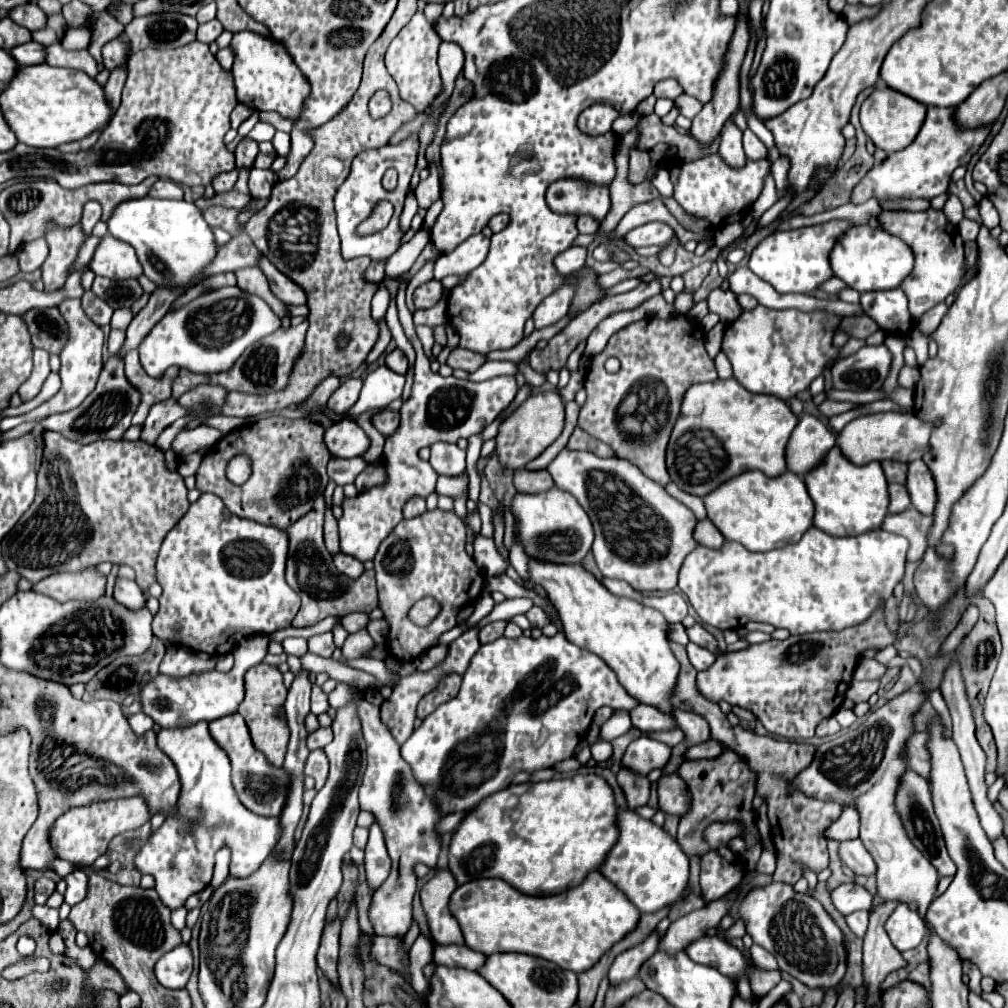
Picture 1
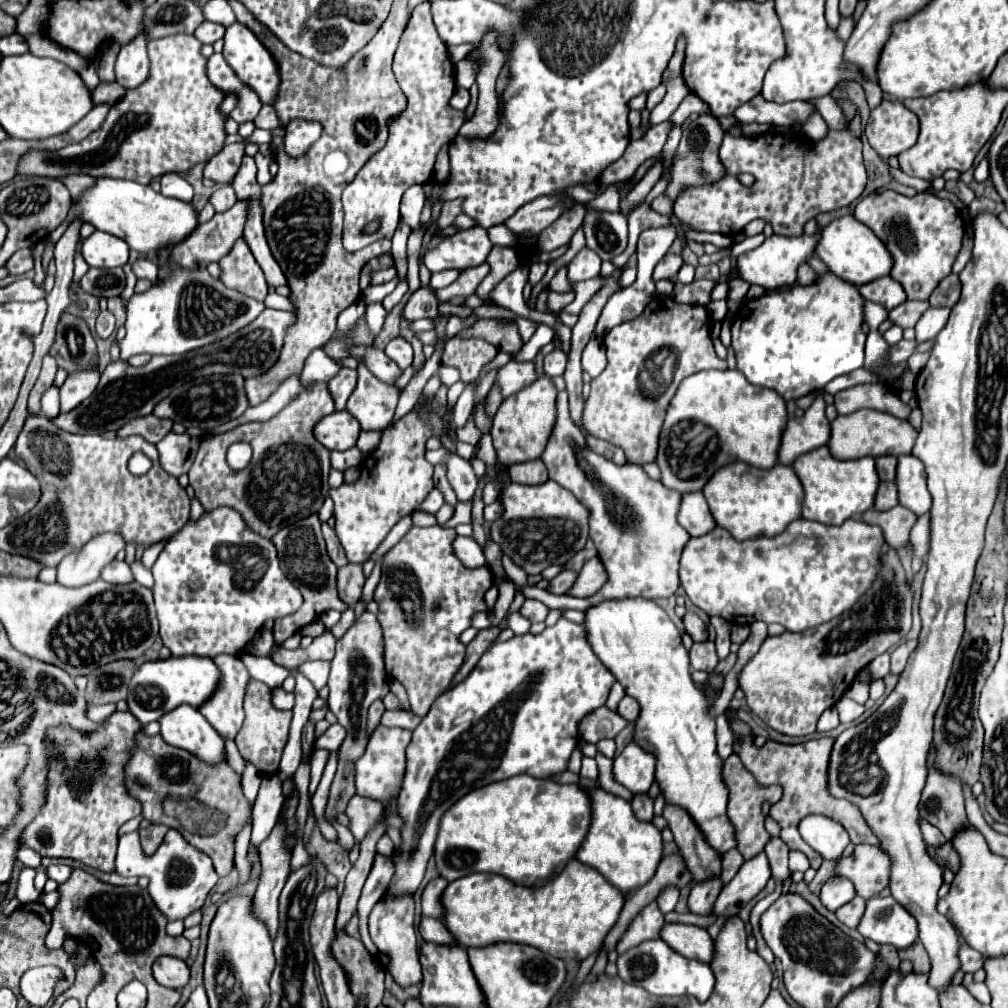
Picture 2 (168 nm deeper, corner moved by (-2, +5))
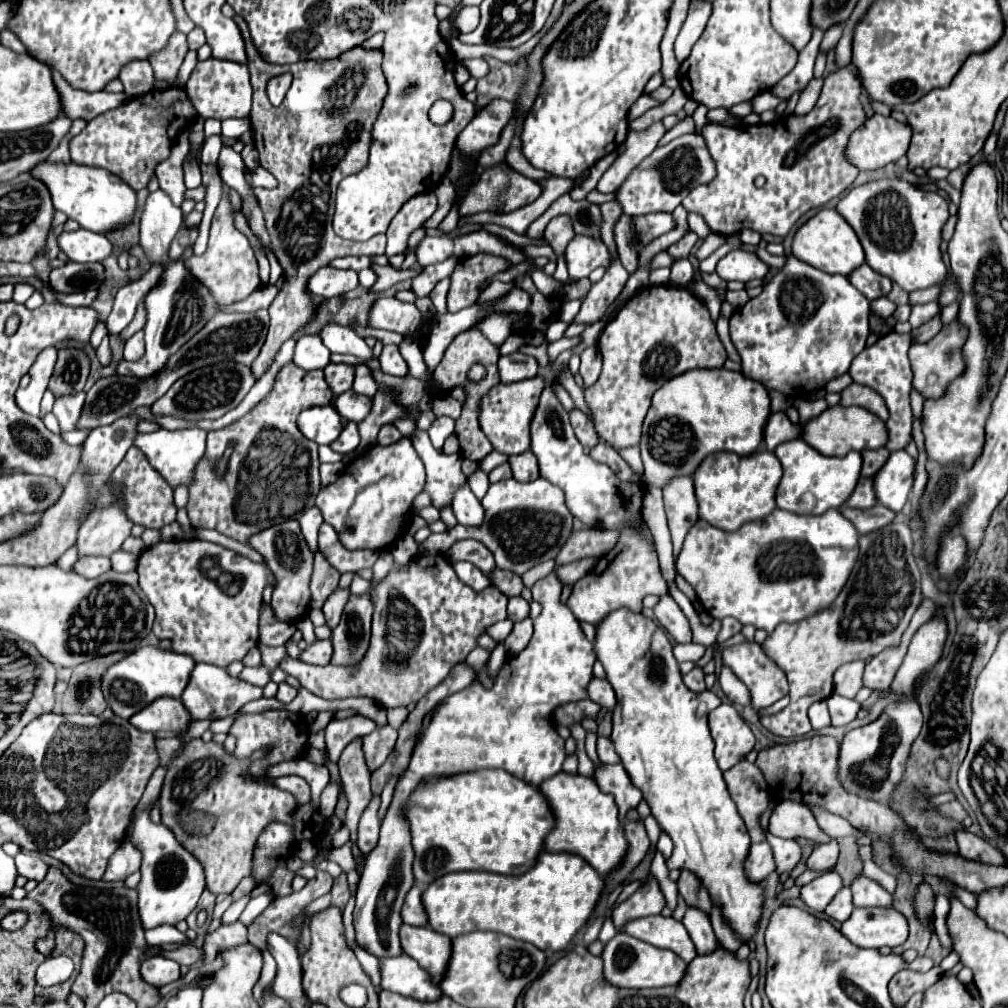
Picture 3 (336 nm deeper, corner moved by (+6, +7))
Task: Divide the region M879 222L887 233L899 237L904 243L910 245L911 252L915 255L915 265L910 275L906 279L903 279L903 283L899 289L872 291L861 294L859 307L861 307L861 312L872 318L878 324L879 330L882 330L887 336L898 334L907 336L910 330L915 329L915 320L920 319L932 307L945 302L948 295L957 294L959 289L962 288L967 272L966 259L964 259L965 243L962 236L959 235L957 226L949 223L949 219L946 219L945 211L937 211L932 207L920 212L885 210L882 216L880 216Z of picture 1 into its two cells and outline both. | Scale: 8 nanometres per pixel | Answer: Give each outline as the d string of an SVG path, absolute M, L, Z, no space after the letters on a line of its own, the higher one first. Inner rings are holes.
M932 207L920 212L885 210L879 222L887 233L899 237L910 245L911 252L915 255L914 269L900 285L908 298L912 318L920 319L932 307L945 302L948 295L959 292L967 272L966 259L964 259L965 243L959 235L957 226L946 219L944 210L937 211Z
M902 288L861 294L859 307L887 336L907 336L910 330L915 329L915 319Z

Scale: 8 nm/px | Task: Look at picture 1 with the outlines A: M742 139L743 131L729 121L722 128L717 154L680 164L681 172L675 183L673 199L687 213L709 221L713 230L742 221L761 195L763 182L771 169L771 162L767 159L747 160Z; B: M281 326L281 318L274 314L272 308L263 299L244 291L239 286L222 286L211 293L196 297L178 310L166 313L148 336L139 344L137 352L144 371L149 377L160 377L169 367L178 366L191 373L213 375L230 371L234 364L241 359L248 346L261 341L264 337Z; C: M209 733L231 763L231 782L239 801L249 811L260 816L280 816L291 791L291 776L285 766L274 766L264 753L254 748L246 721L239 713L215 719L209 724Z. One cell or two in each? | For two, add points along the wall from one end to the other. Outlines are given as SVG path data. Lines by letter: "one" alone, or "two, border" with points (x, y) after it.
A: two, border (716, 154), (730, 167), (734, 168), (744, 165), (747, 160)
B: one
C: one

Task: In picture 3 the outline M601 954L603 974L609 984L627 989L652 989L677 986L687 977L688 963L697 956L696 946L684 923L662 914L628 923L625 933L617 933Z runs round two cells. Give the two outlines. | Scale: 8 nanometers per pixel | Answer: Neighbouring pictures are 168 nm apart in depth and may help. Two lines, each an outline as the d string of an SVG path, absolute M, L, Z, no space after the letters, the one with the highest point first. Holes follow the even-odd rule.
M657 914L634 920L628 923L625 934L675 952L686 963L697 956L696 946L690 939L684 923L672 916Z
M617 933L608 941L601 954L603 974L609 984L627 989L652 989L677 986L687 977L688 963L670 950L658 948L630 934Z

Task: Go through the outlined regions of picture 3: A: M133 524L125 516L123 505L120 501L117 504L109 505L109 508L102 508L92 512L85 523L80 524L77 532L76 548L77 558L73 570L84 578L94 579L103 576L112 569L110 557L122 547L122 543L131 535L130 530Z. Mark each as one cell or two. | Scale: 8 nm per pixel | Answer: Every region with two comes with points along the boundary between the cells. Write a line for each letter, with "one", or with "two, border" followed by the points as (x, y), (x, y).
A: two, border (109, 557), (88, 555), (79, 559)

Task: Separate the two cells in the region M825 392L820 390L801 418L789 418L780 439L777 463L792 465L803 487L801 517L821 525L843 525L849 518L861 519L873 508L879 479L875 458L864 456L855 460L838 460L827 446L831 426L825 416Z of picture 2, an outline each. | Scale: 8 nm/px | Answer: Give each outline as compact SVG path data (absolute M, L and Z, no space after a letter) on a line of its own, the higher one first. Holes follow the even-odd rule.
M820 390L801 418L788 419L778 449L777 463L780 465L792 465L801 454L827 445L831 423L825 416L824 395Z
M827 445L801 454L792 464L803 487L801 517L821 525L843 525L849 518L861 519L873 508L879 479L875 458L864 456L855 460L838 460L830 454Z

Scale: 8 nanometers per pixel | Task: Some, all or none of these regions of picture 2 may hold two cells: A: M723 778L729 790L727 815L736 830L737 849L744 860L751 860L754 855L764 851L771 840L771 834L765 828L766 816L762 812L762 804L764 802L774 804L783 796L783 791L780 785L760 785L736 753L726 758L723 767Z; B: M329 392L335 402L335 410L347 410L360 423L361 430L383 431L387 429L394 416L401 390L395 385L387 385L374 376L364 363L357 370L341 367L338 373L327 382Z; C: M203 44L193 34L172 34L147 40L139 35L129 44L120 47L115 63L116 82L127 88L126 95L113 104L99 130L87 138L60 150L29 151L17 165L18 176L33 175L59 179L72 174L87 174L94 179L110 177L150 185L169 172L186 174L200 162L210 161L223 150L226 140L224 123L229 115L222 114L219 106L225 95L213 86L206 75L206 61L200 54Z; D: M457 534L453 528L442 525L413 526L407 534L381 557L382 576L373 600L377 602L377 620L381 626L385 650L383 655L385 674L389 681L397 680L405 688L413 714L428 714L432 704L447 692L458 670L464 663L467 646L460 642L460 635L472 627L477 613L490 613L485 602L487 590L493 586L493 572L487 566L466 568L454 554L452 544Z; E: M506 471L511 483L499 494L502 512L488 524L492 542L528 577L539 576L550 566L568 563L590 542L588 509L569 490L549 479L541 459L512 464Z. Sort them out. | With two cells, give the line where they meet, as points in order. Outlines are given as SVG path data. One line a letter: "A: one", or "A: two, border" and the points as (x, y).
A: one
B: two, border (357, 370), (356, 384), (346, 400), (345, 408)
C: two, border (147, 40), (146, 53), (150, 63), (148, 77), (139, 85), (127, 89)
D: one
E: two, border (549, 479), (536, 484), (511, 482)

